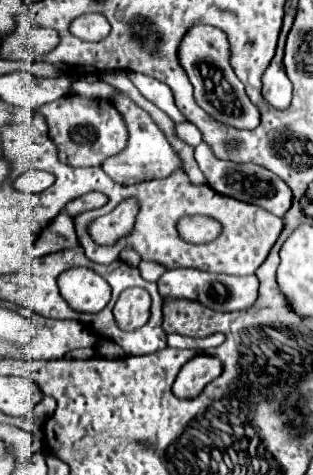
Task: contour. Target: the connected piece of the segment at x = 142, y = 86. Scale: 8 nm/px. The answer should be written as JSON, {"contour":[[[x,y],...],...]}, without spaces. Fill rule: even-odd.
{"contour":[[[126,70],[126,74],[132,80],[132,84],[142,92],[142,96],[146,100],[150,100],[152,104],[156,104],[160,110],[164,110],[166,114],[169,114],[175,123],[186,121],[186,118],[176,107],[174,100],[172,100],[172,92],[168,88],[164,88],[164,84],[158,84],[154,78],[144,76],[144,74],[132,74],[128,70]]]}

